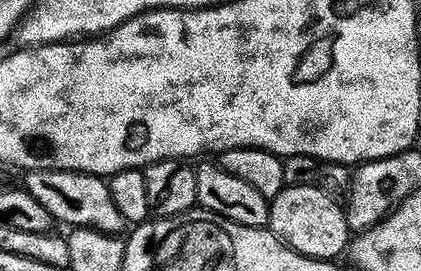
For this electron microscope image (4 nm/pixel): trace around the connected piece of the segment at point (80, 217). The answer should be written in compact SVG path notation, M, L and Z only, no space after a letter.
M30 170L24 175L23 188L53 218L54 223L76 228L78 230L94 230L104 234L124 235L127 223L123 215L115 208L111 200L109 183L104 177L95 174L76 174L66 170Z

